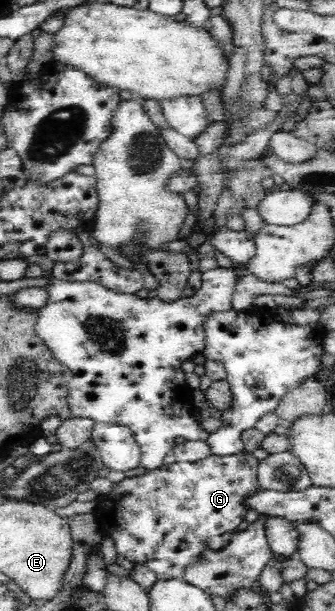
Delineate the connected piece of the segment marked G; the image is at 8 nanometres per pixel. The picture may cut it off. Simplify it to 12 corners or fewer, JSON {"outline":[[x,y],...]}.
{"outline":[[251,453],[113,483],[91,517],[117,554],[182,578],[261,490]]}

